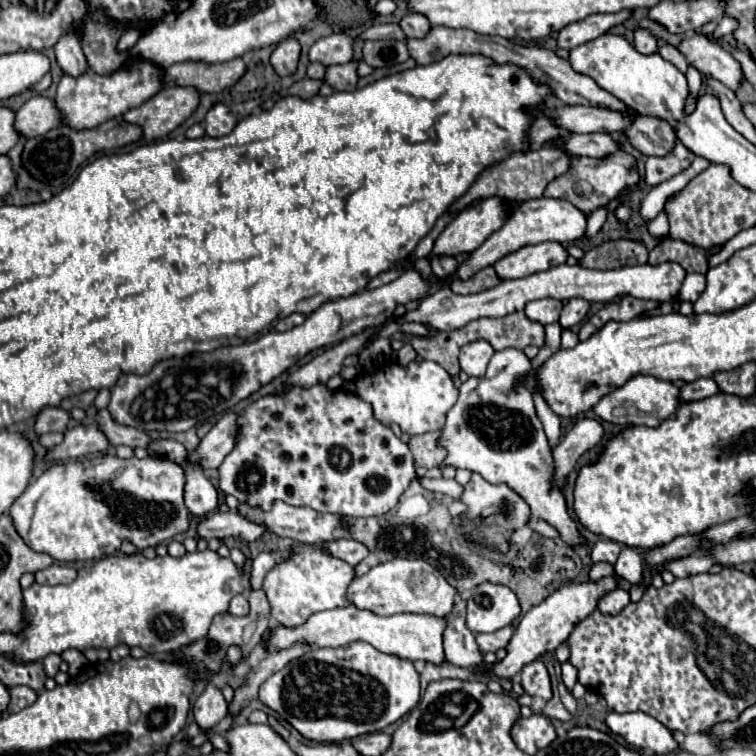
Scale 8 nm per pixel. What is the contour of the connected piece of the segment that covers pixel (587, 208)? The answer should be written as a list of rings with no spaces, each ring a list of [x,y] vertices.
[[[618,150],[616,154],[612,154],[608,158],[602,158],[602,160],[588,158],[588,156],[578,158],[572,164],[572,168],[568,170],[568,174],[564,174],[560,178],[554,178],[546,186],[544,196],[548,196],[548,198],[564,198],[564,200],[572,202],[576,208],[584,210],[584,214],[590,214],[598,206],[604,206],[610,200],[614,200],[620,194],[624,194],[626,188],[636,186],[636,182],[638,182],[636,160],[630,154],[626,154],[624,150]]]

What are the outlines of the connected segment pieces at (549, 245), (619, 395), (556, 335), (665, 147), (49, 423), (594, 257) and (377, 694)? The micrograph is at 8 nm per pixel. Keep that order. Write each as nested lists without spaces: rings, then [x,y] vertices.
[[[540,242],[506,254],[494,264],[494,270],[502,280],[526,278],[530,274],[550,270],[552,266],[560,266],[566,258],[568,252],[560,242]]]
[[[644,376],[644,378],[632,378],[632,382],[626,382],[620,390],[612,390],[612,394],[606,394],[596,406],[594,412],[612,424],[620,426],[660,426],[668,418],[676,418],[676,410],[682,404],[680,400],[680,388],[672,382]]]
[[[548,324],[546,326],[546,342],[540,348],[538,356],[532,360],[534,366],[540,366],[540,362],[544,362],[544,358],[550,358],[560,348],[560,332],[562,332],[560,324]]]
[[[638,116],[626,136],[630,144],[646,156],[664,156],[672,150],[672,142],[676,142],[672,126],[654,116]]]
[[[44,408],[34,424],[36,434],[50,434],[50,432],[64,432],[70,422],[70,416],[62,408]]]
[[[618,240],[618,242],[606,242],[586,252],[586,256],[580,260],[580,266],[612,270],[620,266],[634,266],[634,264],[646,264],[646,262],[648,262],[648,250],[644,248],[644,244]]]
[[[368,642],[310,650],[272,674],[258,690],[258,700],[314,742],[342,742],[384,730],[420,700],[418,672],[412,662],[388,658]]]

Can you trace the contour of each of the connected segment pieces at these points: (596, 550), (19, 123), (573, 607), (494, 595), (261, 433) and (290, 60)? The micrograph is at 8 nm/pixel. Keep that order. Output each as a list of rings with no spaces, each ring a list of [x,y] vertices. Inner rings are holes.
[[[602,538],[592,546],[592,560],[594,562],[612,562],[614,564],[620,550],[622,550],[622,546],[618,542]]]
[[[34,96],[26,100],[14,114],[16,114],[14,128],[24,138],[36,138],[52,130],[52,126],[62,124],[60,112],[56,110],[54,102],[44,96]]]
[[[612,574],[608,578],[600,578],[600,580],[586,580],[586,582],[568,582],[564,584],[560,590],[556,590],[552,596],[548,596],[544,602],[540,602],[538,606],[534,606],[530,612],[526,612],[520,620],[520,624],[514,628],[514,636],[512,642],[508,644],[506,650],[506,658],[500,660],[498,664],[494,664],[494,674],[496,676],[504,676],[504,678],[512,678],[514,674],[518,674],[522,670],[524,664],[536,660],[538,656],[542,656],[548,650],[556,650],[556,646],[564,640],[568,640],[568,636],[572,634],[572,630],[586,618],[590,616],[596,608],[598,608],[598,600],[606,594],[610,594],[612,590],[618,588],[618,580],[622,576]]]
[[[482,582],[466,598],[466,626],[472,632],[496,632],[518,616],[520,604],[508,586]]]
[[[314,384],[312,388],[290,386],[284,394],[266,394],[248,404],[236,424],[236,442],[218,468],[218,484],[224,494],[264,512],[276,500],[282,500],[290,506],[310,506],[312,510],[348,518],[384,516],[398,504],[410,482],[418,478],[408,444],[390,426],[374,418],[368,402],[348,390],[332,392],[326,384]],[[372,478],[376,478],[376,486],[368,486]]]
[[[288,36],[276,44],[276,48],[270,56],[270,62],[280,76],[290,76],[296,70],[298,56],[300,56],[300,44],[294,36]]]

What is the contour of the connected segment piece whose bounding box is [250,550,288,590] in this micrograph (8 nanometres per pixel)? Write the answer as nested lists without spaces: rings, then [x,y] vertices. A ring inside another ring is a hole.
[[[278,550],[278,552],[262,552],[260,556],[256,556],[252,560],[252,572],[250,572],[250,588],[252,590],[260,590],[264,576],[268,574],[268,570],[272,570],[272,566],[280,560],[284,560],[288,554]]]

